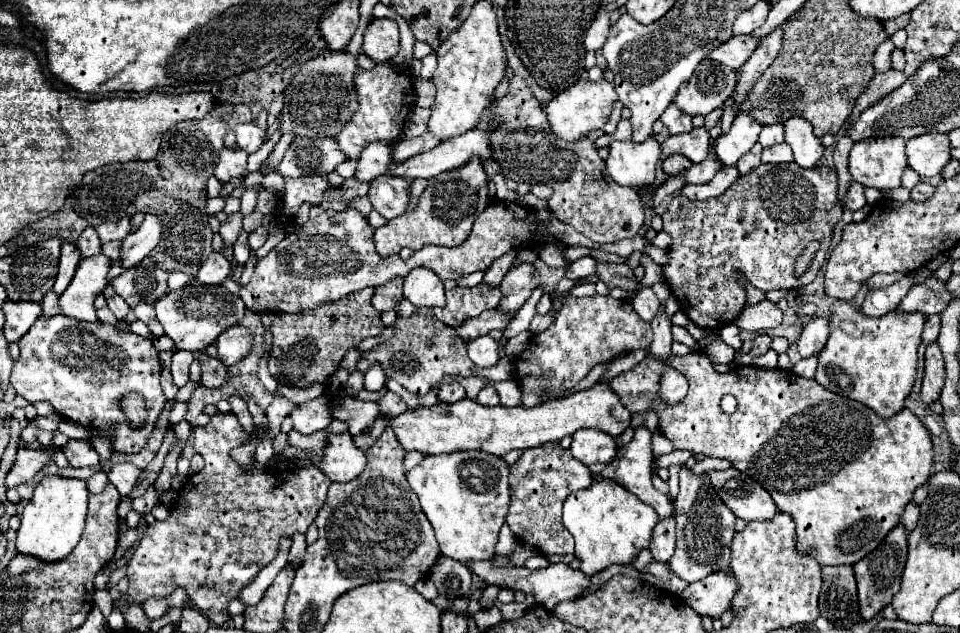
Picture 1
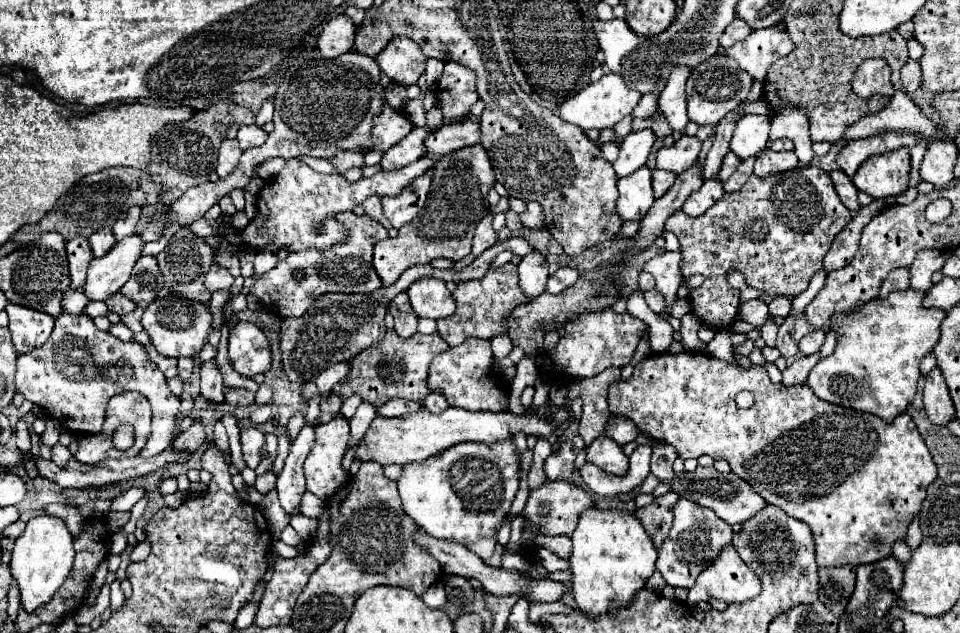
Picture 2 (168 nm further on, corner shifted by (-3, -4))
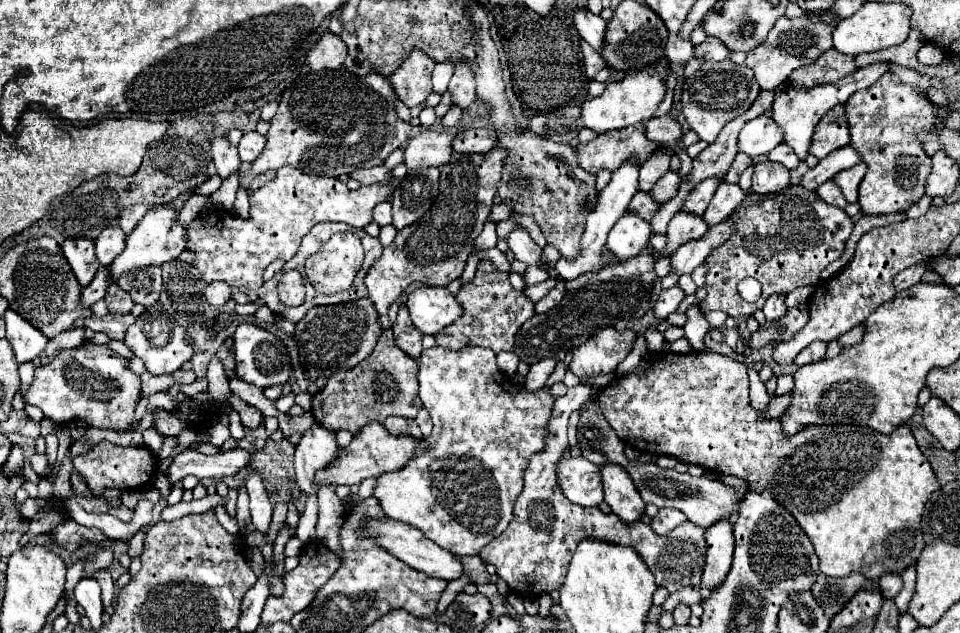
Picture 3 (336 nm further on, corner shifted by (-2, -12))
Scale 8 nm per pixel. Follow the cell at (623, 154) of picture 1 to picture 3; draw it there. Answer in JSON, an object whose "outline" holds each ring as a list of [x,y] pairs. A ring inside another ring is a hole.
{"outline":[[[626,213],[612,227],[606,247],[616,257],[616,261],[626,261],[632,259],[634,255],[640,255],[648,239],[650,239],[650,223],[642,221],[632,213]]]}

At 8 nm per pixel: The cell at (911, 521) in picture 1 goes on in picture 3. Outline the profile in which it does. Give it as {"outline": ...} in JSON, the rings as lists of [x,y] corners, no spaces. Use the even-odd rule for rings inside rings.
{"outline":[[[892,573],[882,575],[878,579],[878,589],[880,589],[884,599],[894,599],[902,589],[902,577],[900,575],[892,575]]]}

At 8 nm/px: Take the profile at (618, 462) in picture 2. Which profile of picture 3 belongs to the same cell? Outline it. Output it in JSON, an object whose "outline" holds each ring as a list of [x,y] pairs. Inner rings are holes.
{"outline":[[[620,465],[602,467],[604,481],[604,501],[610,505],[612,513],[616,513],[626,525],[636,523],[646,513],[646,503],[636,491],[632,479]]]}

